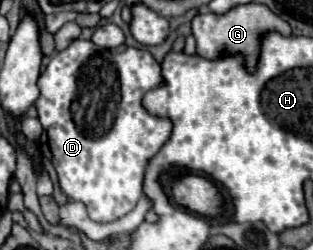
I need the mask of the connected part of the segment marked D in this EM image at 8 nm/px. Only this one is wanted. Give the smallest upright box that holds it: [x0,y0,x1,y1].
[36,39,172,223]

